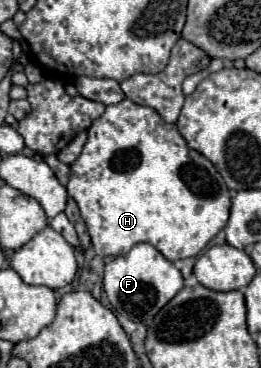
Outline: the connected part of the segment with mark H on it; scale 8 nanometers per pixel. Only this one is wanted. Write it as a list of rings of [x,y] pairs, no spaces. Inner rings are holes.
[[[122,100],[120,104],[114,104],[114,106],[106,106],[106,112],[94,120],[94,124],[88,128],[88,140],[84,144],[84,150],[82,154],[78,156],[76,162],[72,162],[70,166],[70,182],[68,182],[68,194],[78,202],[78,208],[80,208],[80,214],[86,222],[86,228],[88,228],[88,234],[92,238],[92,246],[94,246],[94,252],[98,256],[118,256],[118,254],[126,254],[134,244],[138,242],[148,242],[152,244],[154,248],[158,248],[170,262],[174,260],[180,260],[180,258],[192,258],[196,254],[200,254],[206,244],[226,226],[228,222],[228,214],[230,214],[230,190],[226,188],[220,172],[214,168],[214,164],[210,160],[206,160],[200,152],[194,152],[188,148],[186,140],[182,138],[182,134],[178,132],[178,128],[174,124],[168,124],[164,122],[158,112],[154,112],[154,108],[150,106],[140,106],[140,104],[134,104],[130,100]]]

